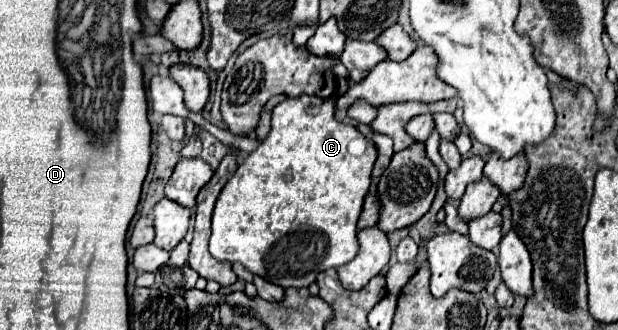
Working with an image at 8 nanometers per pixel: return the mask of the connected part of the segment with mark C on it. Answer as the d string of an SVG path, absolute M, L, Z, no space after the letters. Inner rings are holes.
M310 96L282 100L274 108L270 134L238 166L216 200L210 254L220 262L240 262L248 272L268 278L268 282L282 288L308 288L318 272L338 268L356 256L356 222L370 188L376 154L371 140L334 116L334 100L316 100ZM310 102L320 106L318 114L306 110Z

